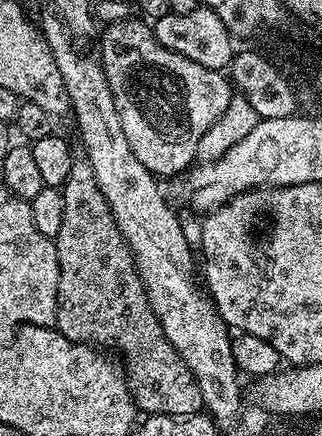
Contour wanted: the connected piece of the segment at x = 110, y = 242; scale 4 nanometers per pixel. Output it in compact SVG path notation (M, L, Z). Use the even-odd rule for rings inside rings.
M76 156L69 179L61 188L65 195L65 216L61 231L53 238L59 256L54 328L70 341L120 349L127 386L144 414L188 417L200 412L201 387L197 387L193 371L165 337L139 278L135 257L113 219L105 195L97 187L93 167L86 156Z

